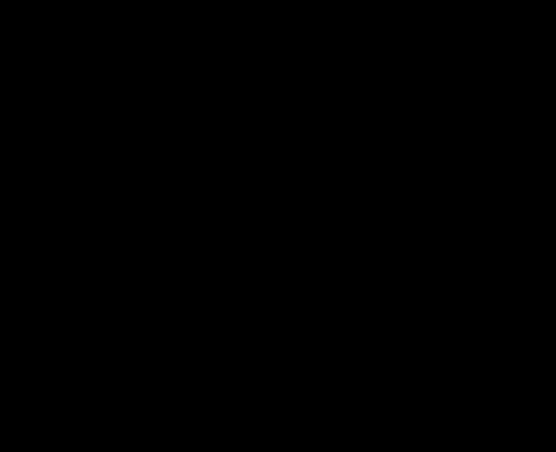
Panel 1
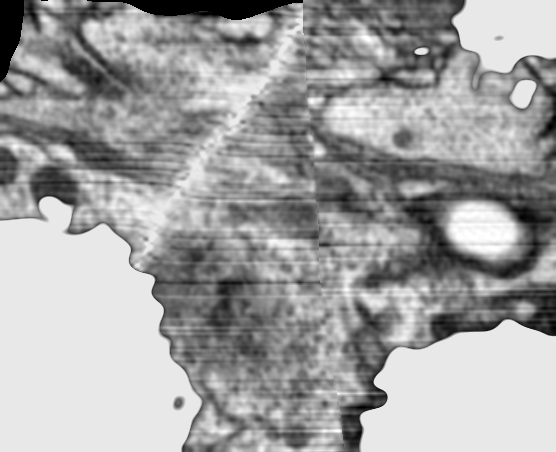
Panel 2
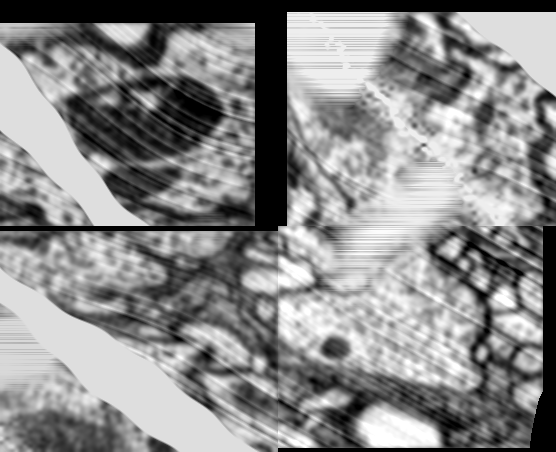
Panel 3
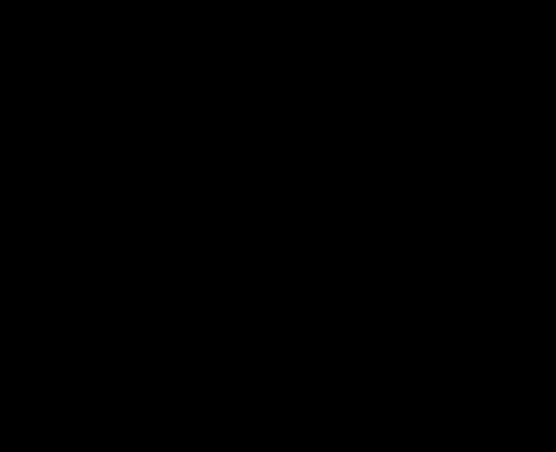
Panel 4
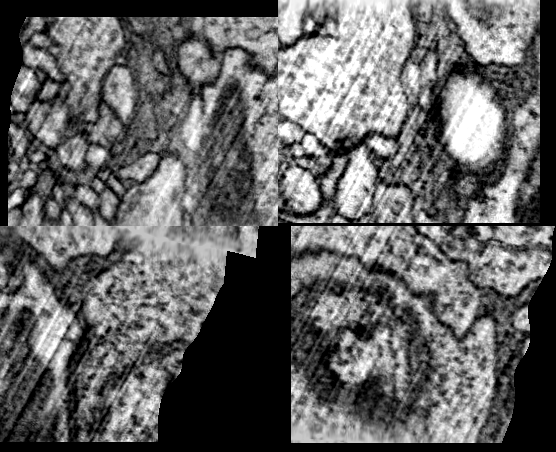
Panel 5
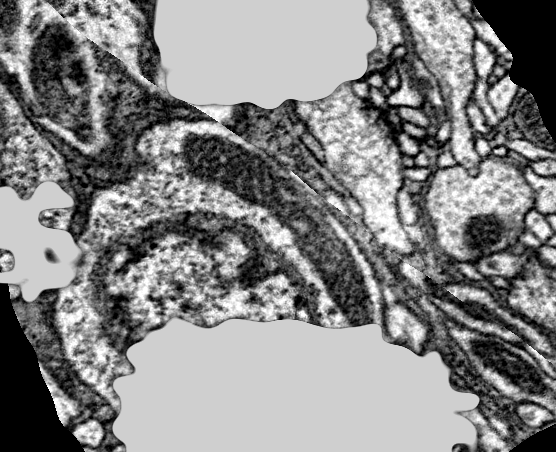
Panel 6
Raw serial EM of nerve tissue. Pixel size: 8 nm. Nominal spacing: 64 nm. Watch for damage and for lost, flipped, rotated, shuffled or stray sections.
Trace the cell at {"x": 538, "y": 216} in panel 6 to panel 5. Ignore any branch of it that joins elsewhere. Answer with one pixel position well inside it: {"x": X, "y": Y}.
{"x": 49, "y": 91}

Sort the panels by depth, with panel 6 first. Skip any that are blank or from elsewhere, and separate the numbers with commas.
6, 5, 2, 3

